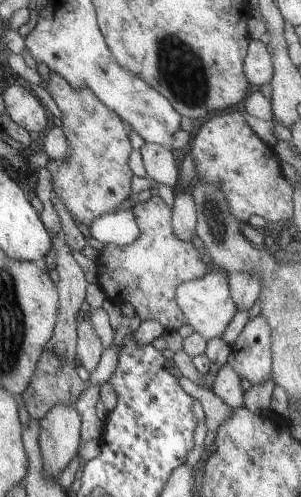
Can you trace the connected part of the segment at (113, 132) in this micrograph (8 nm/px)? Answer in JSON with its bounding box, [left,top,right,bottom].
[43,71,136,228]

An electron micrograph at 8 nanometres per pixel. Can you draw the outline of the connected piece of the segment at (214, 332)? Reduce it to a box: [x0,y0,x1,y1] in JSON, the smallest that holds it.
[176,268,238,340]

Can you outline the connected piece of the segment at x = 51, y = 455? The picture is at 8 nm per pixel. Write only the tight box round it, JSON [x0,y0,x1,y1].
[39,405,82,481]

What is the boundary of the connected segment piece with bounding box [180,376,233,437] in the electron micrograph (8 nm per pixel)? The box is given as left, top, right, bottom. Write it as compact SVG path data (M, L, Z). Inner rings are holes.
M180 377L180 387L188 396L200 402L206 415L206 427L211 436L217 432L217 426L228 419L233 412L220 398L217 398L210 389L201 387L189 379Z

